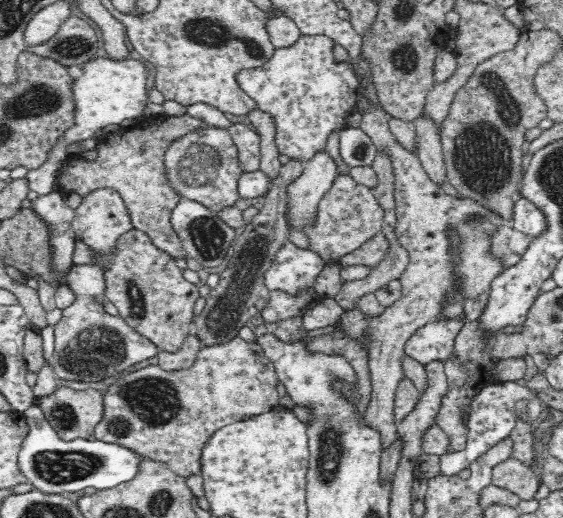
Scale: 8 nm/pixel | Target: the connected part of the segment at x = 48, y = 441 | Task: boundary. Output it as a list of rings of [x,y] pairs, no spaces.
[[[33,401],[25,409],[24,415],[30,431],[19,454],[19,465],[22,474],[28,478],[28,483],[43,493],[69,495],[88,487],[96,490],[111,489],[118,484],[132,481],[141,473],[141,466],[148,461],[145,455],[121,443],[95,438],[79,438],[70,442],[59,439],[46,419],[44,410]]]

